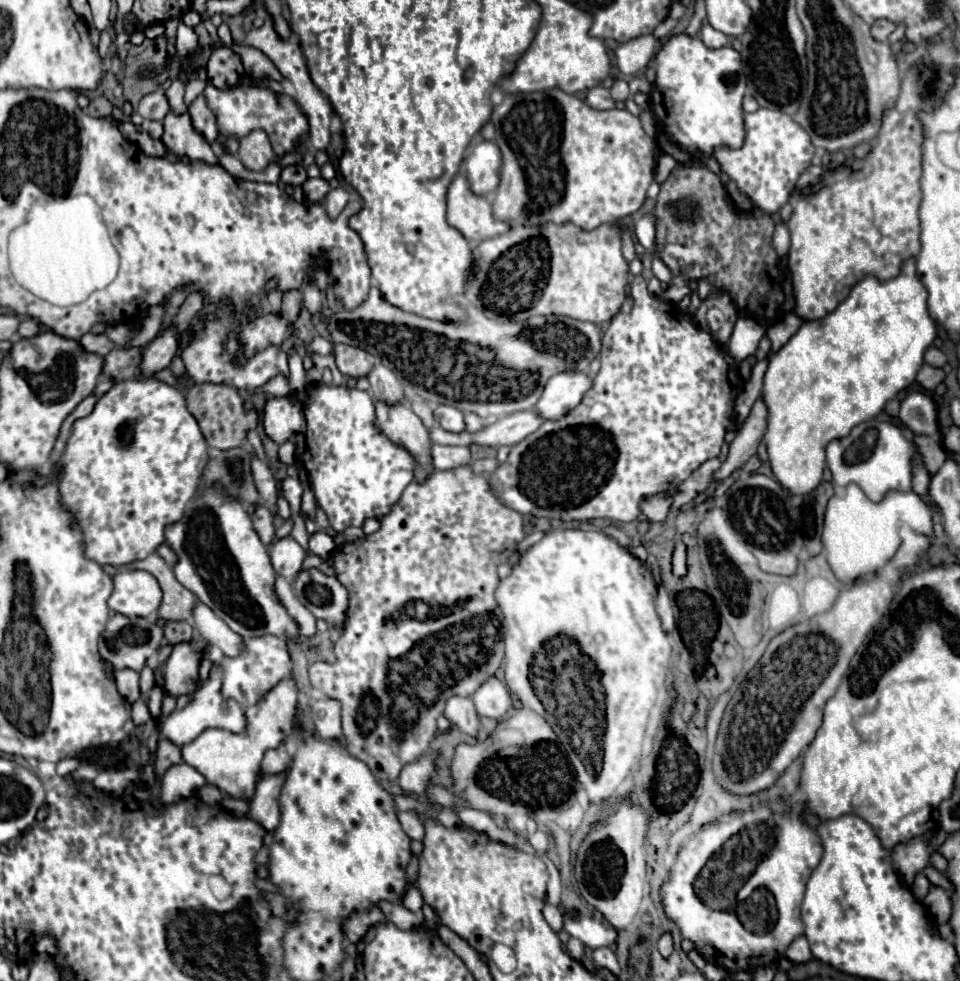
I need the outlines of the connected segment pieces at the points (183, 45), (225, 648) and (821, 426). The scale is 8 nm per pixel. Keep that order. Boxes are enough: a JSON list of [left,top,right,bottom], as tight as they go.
[[176,23,200,57],[192,601,242,655],[762,259,936,495]]

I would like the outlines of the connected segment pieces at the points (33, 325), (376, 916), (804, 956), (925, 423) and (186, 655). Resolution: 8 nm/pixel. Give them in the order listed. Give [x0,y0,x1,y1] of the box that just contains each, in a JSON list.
[[18,319,40,337],[344,907,386,943],[786,937,812,963],[898,393,938,435],[162,641,200,697]]

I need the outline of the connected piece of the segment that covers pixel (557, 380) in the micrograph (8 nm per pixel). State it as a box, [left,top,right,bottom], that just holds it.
[534,371,592,421]

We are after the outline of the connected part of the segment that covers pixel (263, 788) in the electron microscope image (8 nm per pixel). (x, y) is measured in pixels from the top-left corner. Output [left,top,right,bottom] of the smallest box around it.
[248,773,284,831]

